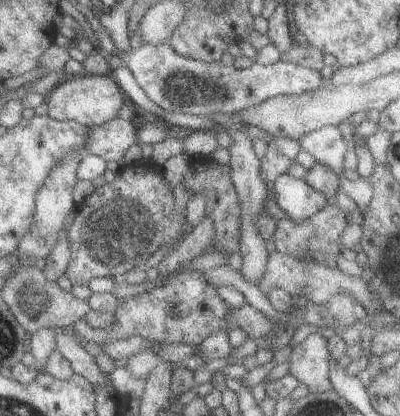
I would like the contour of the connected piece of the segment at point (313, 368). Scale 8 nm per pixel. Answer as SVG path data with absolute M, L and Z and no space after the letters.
M316 331L309 334L301 343L292 346L288 371L298 382L304 383L308 392L319 394L331 389L327 376L329 352L326 340Z

